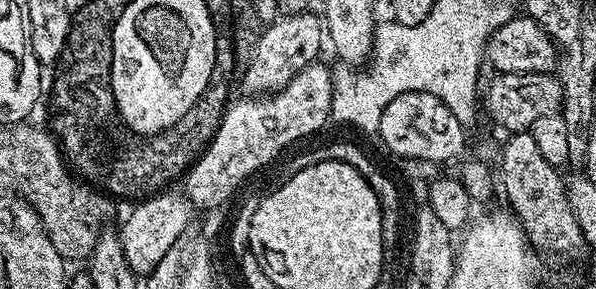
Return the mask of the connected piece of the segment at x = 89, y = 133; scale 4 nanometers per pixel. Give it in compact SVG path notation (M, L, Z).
M190 109L184 117L177 119L177 123L172 127L175 133L170 129L164 131L167 137L160 133L134 133L118 116L107 117L107 113L63 113L59 121L49 121L49 129L59 143L59 152L62 153L64 162L84 182L115 199L146 199L164 192L170 186L167 184L171 180L182 178L184 175L179 169L186 174L183 161L179 161L179 153L171 153L171 145L179 145L179 133L187 129L187 137L191 137L191 141L195 141L195 145L199 145L199 150L203 153L208 147L203 141L211 144L223 121L223 115L194 113Z

